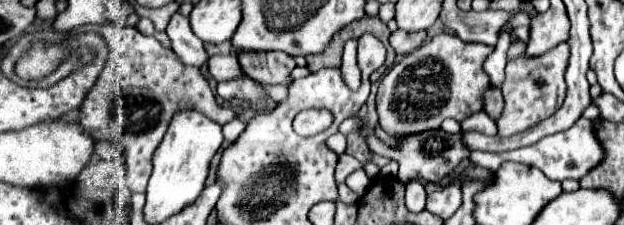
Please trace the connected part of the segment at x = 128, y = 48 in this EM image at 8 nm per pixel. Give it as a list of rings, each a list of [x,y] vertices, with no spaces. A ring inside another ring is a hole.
[[[115,23],[89,25],[83,27],[83,31],[97,33],[107,41],[109,57],[99,79],[119,81],[109,93],[93,93],[91,89],[79,107],[77,123],[81,123],[81,127],[89,131],[95,141],[111,141],[121,147],[125,157],[125,185],[131,193],[145,193],[153,169],[153,151],[159,147],[177,107],[189,107],[191,103],[191,107],[197,107],[197,111],[205,113],[219,125],[225,125],[237,117],[233,109],[217,105],[209,83],[199,69],[181,67],[173,51],[163,47],[155,37],[145,37],[135,27]]]

